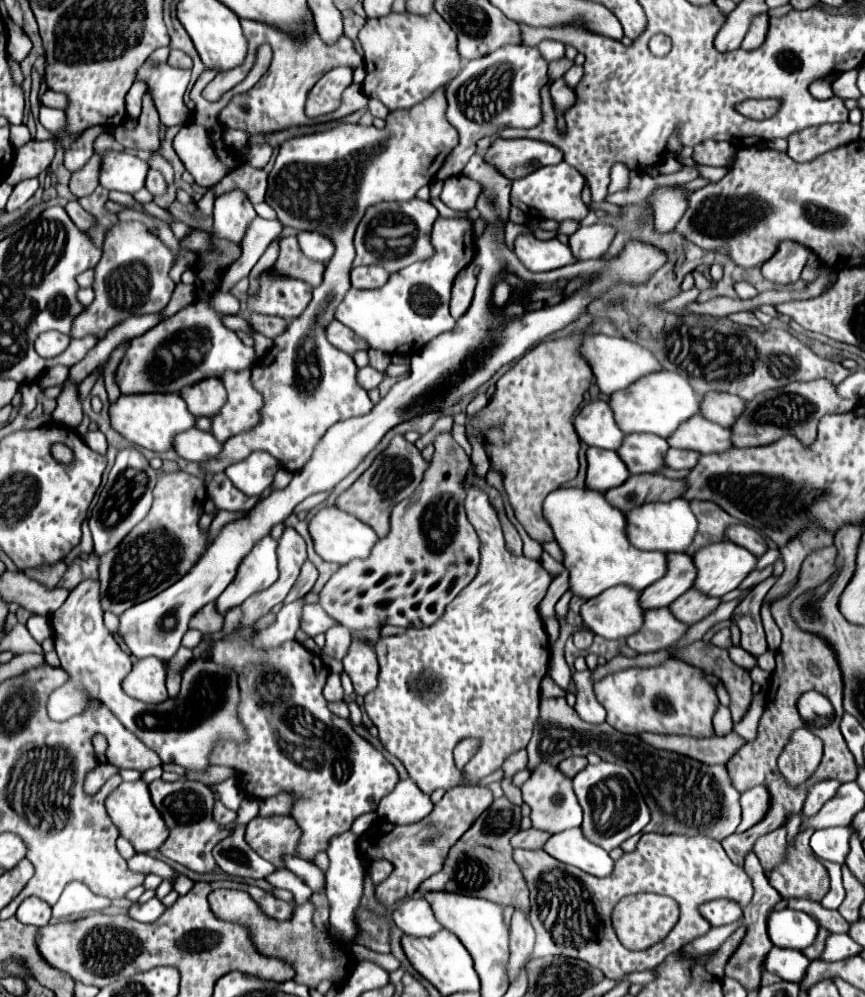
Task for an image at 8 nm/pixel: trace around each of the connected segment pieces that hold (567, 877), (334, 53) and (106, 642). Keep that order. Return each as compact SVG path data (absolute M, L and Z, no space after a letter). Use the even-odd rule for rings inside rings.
M644 834L638 840L636 850L616 860L612 874L604 878L568 866L544 850L514 850L514 862L524 874L530 890L530 922L536 930L534 956L564 954L570 958L580 958L590 966L602 970L602 974L610 980L620 980L632 972L652 970L662 964L666 956L678 952L684 944L692 942L698 936L704 936L710 926L704 922L704 918L700 918L700 904L716 898L728 898L746 906L752 900L752 880L748 874L732 864L732 860L724 854L720 842L704 838L700 834L692 838ZM638 892L654 892L674 898L680 906L680 918L662 942L650 946L648 950L632 952L624 948L616 938L610 912L622 896Z
M240 20L242 22L242 30L244 30L244 36L246 36L246 42L248 42L248 52L246 52L246 58L244 62L238 66L238 68L232 68L232 70L226 70L226 72L218 72L216 78L204 88L204 98L206 100L218 100L226 90L230 90L232 86L236 86L238 82L242 82L246 78L246 74L250 72L250 68L254 66L254 54L256 54L256 48L260 44L270 44L272 50L274 50L274 58L272 58L272 64L266 72L264 78L260 78L260 82L244 92L244 94L236 94L228 106L218 114L218 122L226 128L236 128L236 130L244 130L248 134L272 134L272 132L280 132L280 130L286 130L286 128L294 128L294 126L312 126L312 124L322 124L322 122L330 122L330 120L340 120L352 112L358 112L362 108L366 108L368 104L368 98L362 94L362 86L358 84L352 84L344 96L342 96L342 106L336 110L336 114L330 114L330 116L322 116L322 118L316 118L316 120L310 120L306 114L304 114L304 104L306 104L306 96L308 92L312 90L312 86L326 74L330 72L332 68L336 66L350 66L350 68L358 68L362 66L362 60L360 60L360 54L356 54L354 50L354 44L350 38L342 36L336 44L328 46L320 40L320 36L316 32L312 32L306 40L306 44L298 44L298 40L290 38L288 34L268 26L268 24L262 24L262 22L252 22L252 20ZM242 104L248 104L250 110L244 112L240 106Z
M84 580L80 582L74 590L70 590L66 602L54 612L51 616L52 638L56 644L56 653L60 660L61 668L68 674L68 680L50 694L48 698L48 714L52 720L62 722L68 720L72 716L82 714L88 708L90 700L98 700L102 702L118 720L120 724L130 730L136 738L140 738L150 750L154 750L162 762L174 762L180 764L184 768L196 768L196 770L204 770L208 768L208 756L212 750L214 740L220 740L222 736L226 738L240 738L246 736L240 726L240 720L236 718L236 706L238 706L238 674L232 668L220 666L216 662L212 662L210 658L204 660L194 660L188 670L182 676L182 688L180 688L180 696L176 700L166 700L166 704L156 704L156 706L148 706L144 702L136 702L134 698L128 698L124 694L122 686L122 678L128 676L132 662L130 656L126 652L120 650L120 646L114 642L112 634L106 632L104 620L102 620L102 608L100 608L100 592L98 592L98 582L96 580Z

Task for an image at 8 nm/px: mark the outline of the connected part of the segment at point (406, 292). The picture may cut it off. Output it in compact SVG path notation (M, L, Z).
M438 218L432 230L432 244L436 248L434 258L418 262L400 270L388 278L382 288L356 290L350 288L346 298L336 310L336 320L352 328L370 344L370 348L388 354L410 354L424 348L432 338L454 328L450 316L450 290L456 274L466 268L474 258L474 228L470 220Z

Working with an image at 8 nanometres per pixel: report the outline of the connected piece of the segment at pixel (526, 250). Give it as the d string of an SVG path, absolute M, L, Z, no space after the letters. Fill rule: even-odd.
M520 234L514 240L514 252L518 260L532 272L546 272L566 264L574 264L572 252L558 238L538 240L532 234Z

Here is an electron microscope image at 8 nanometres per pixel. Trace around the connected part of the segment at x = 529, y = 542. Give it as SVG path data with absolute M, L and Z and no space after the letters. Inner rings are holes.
M524 534L524 536L520 536L520 538L522 538L522 542L524 542L524 556L526 556L526 558L532 558L532 560L540 560L542 546L540 546L536 540L528 538L526 534Z

